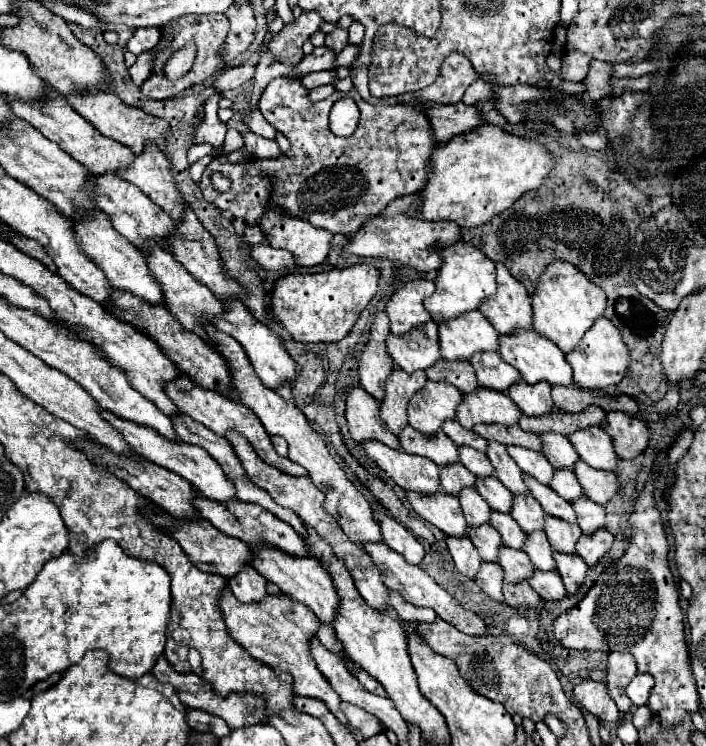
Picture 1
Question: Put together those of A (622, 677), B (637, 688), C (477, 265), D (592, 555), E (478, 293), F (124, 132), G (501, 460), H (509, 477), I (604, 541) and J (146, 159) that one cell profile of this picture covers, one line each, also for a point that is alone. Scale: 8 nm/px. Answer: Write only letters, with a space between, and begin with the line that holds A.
A
B
C E
D I
F
G H
J

